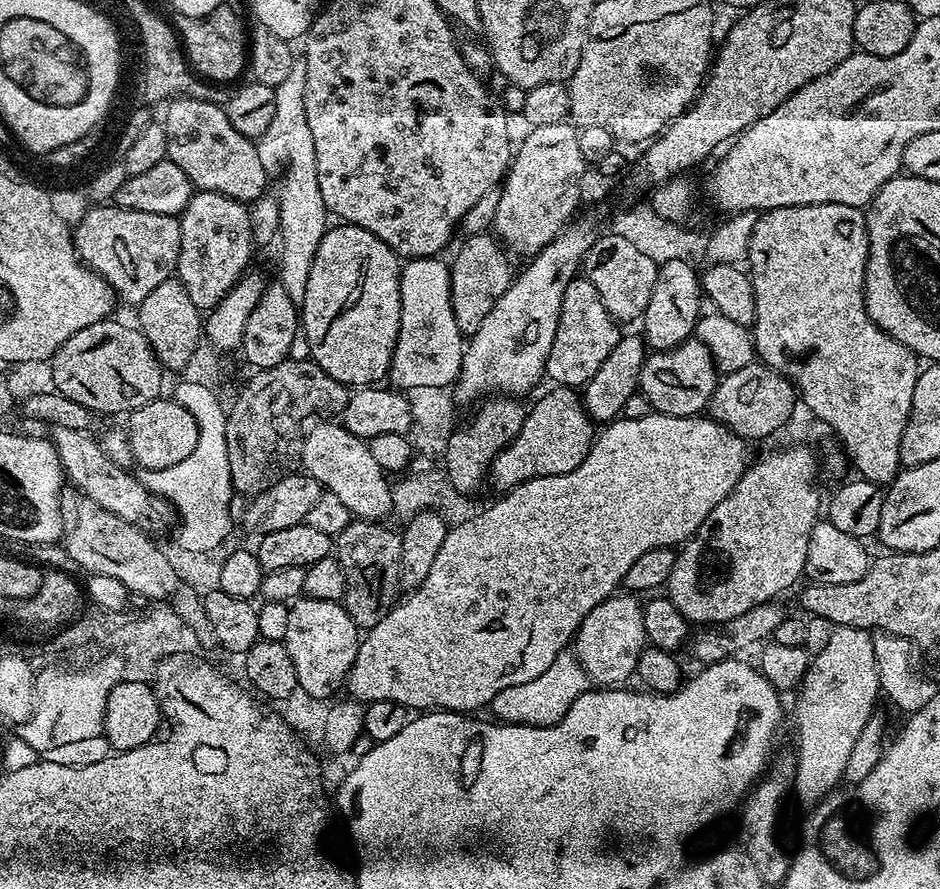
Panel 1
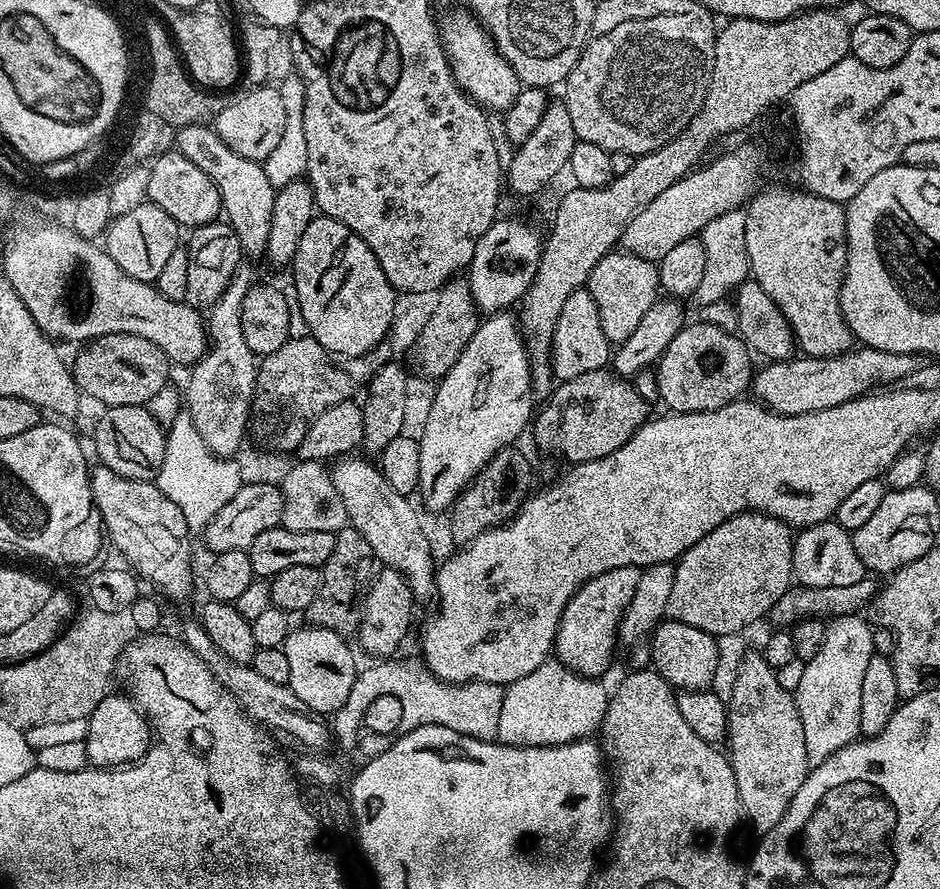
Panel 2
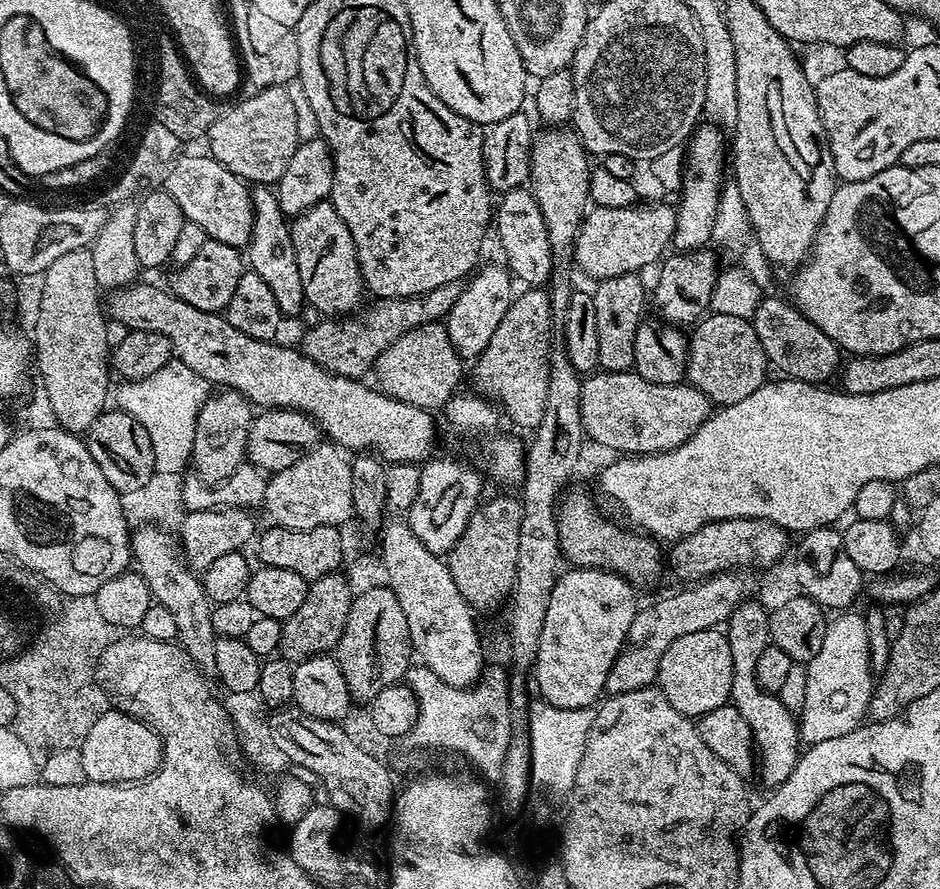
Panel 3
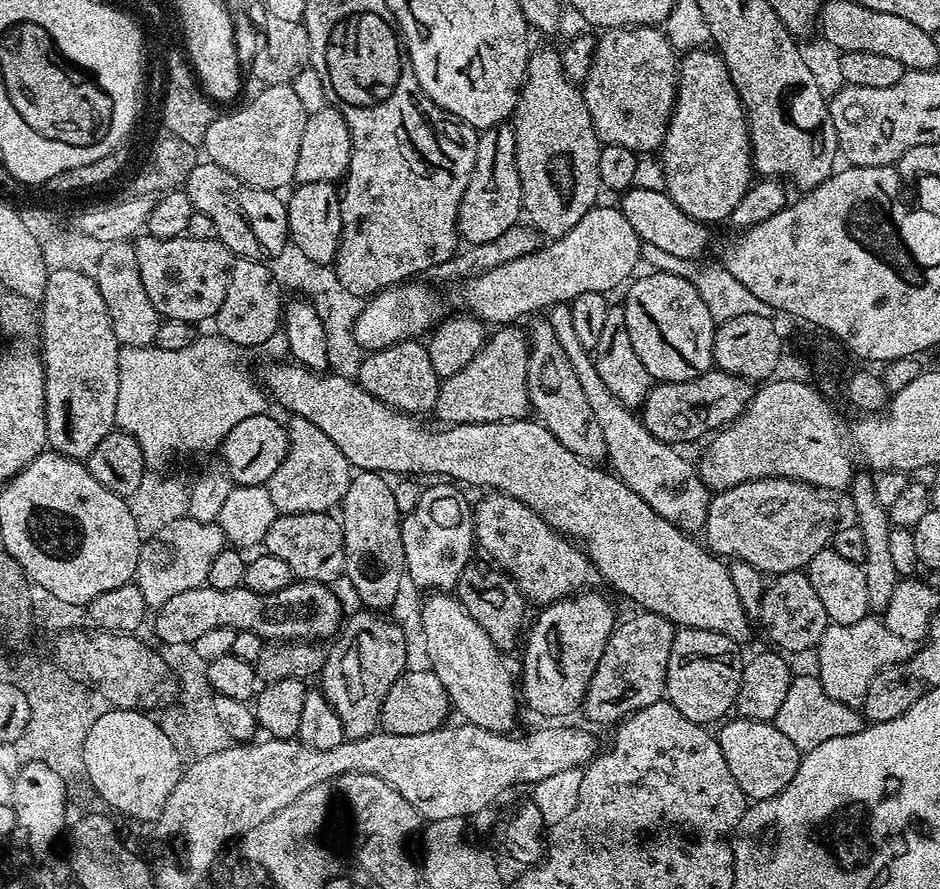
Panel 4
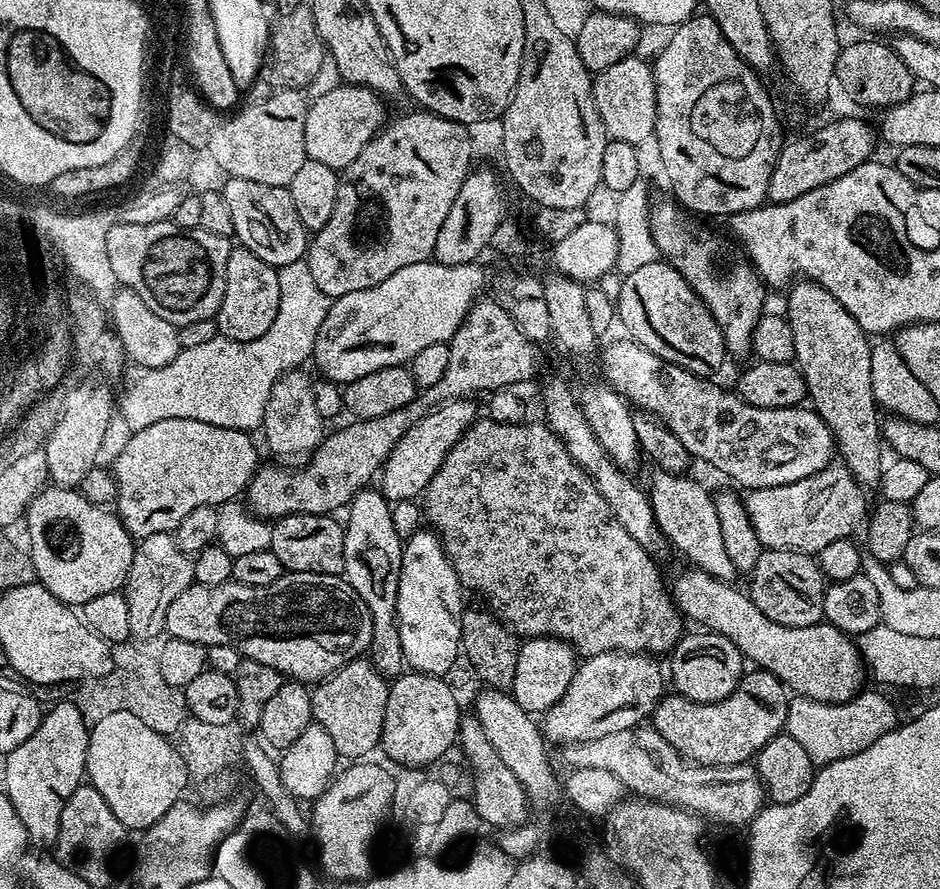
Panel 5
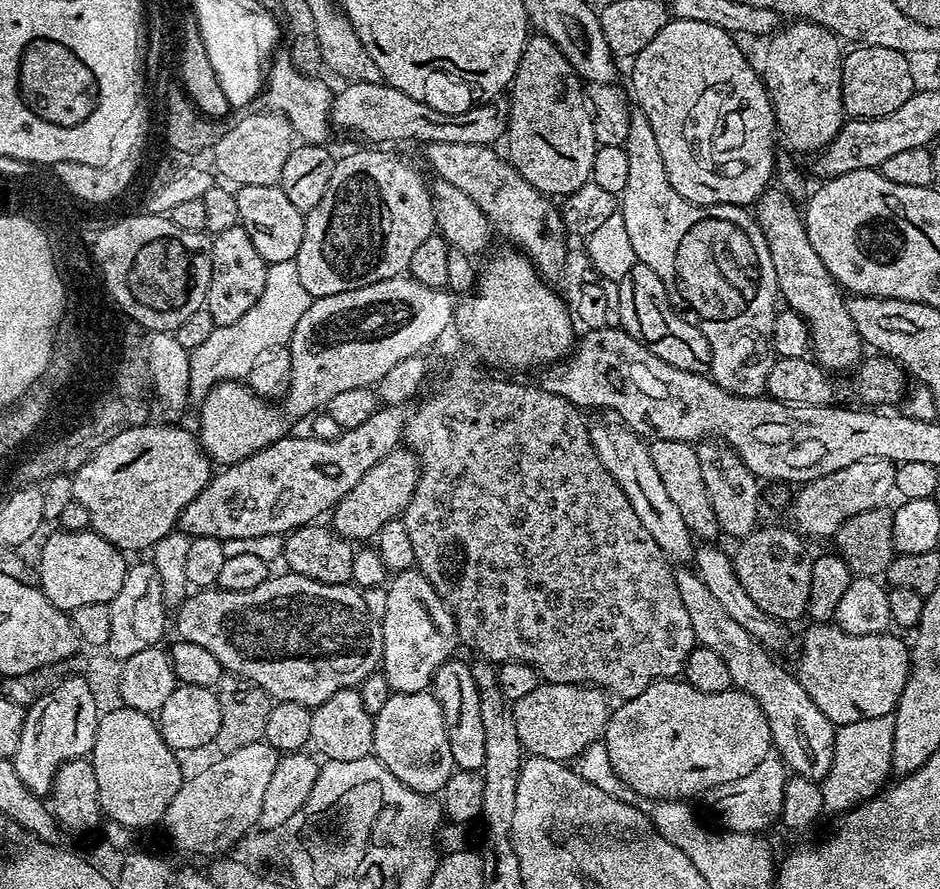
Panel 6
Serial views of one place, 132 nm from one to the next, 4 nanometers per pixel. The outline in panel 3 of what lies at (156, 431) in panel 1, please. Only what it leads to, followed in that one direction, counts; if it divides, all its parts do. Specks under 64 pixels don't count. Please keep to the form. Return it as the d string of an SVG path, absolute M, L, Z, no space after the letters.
M105 410L86 431L86 443L90 450L90 458L98 462L98 470L106 474L106 482L114 486L118 493L138 490L150 480L154 466L154 446L150 446L150 434L146 434L142 422L129 412Z

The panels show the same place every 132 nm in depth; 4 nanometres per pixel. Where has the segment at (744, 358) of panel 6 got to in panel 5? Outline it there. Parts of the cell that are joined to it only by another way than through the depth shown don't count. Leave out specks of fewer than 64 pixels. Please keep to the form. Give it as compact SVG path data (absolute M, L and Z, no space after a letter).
M657 199L651 205L648 216L649 229L659 255L672 264L682 278L686 278L696 297L708 307L714 322L718 322L722 330L727 355L732 357L747 353L752 346L756 324L764 315L764 281L743 255L732 253L731 243L728 245L708 228L699 228L694 221L688 220L692 218L679 203L668 200Z

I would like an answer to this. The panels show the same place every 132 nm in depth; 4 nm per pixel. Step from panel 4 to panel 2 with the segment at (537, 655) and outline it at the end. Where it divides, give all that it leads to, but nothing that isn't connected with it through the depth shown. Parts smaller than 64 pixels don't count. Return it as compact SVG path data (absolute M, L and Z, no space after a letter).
M633 564L611 568L606 574L587 580L573 594L556 628L554 652L560 663L583 676L603 677L603 672L612 664L612 651L618 645L620 619L630 598L634 598L634 590L638 590L640 573L641 569Z

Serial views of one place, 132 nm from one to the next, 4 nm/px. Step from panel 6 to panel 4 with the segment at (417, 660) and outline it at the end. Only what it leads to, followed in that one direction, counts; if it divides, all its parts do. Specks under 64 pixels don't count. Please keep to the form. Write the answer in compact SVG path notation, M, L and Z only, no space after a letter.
M436 482L433 488L425 487L418 498L418 506L410 510L400 522L402 546L404 547L404 567L409 581L428 590L455 589L462 570L473 559L474 553L474 508L463 496L461 489L452 482Z

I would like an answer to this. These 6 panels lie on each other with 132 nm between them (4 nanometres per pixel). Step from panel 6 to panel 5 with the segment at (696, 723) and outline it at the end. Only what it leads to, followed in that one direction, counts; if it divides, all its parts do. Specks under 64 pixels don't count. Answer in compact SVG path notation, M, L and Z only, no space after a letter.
M748 670L729 696L713 704L699 704L679 694L665 695L653 709L650 724L677 754L693 764L706 767L747 764L766 742L781 735L789 699L784 684L774 674Z

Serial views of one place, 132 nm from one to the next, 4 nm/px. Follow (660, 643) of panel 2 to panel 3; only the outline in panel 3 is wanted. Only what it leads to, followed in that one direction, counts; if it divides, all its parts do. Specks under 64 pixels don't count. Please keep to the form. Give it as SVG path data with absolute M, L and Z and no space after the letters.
M719 627L694 630L694 634L682 634L670 642L666 654L662 654L656 684L666 694L670 706L683 716L699 718L729 703L734 682L734 661L730 658L730 642Z

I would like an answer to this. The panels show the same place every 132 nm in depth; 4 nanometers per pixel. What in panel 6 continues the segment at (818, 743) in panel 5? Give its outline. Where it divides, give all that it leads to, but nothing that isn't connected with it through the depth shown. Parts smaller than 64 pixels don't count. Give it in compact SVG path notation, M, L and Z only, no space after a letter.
M895 715L883 716L882 718L866 718L858 722L841 724L835 729L836 738L832 746L832 757L827 765L828 777L822 780L820 789L824 799L825 809L830 813L843 814L849 808L855 808L858 804L863 804L865 800L871 800L885 787L886 779L890 774L892 750L894 748L894 722Z

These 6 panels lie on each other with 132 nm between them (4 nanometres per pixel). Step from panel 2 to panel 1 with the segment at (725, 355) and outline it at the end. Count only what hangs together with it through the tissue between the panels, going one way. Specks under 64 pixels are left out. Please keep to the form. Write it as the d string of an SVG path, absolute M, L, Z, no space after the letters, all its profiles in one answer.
M689 338L665 352L653 351L645 359L638 392L650 401L653 412L667 416L698 416L711 405L717 383L718 367L711 350L703 341Z

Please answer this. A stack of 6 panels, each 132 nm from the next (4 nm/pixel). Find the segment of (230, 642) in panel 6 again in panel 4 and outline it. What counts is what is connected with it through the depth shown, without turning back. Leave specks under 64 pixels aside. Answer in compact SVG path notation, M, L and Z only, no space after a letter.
M296 580L286 590L278 590L274 594L258 594L254 590L243 586L234 590L214 590L210 587L191 588L182 590L182 594L174 594L170 602L166 602L155 613L156 636L164 644L193 644L206 630L215 628L235 628L237 632L253 632L261 636L266 642L283 642L285 640L310 640L313 642L327 641L327 636L341 631L346 620L346 611L340 605L338 597L332 593L333 589L326 584Z

